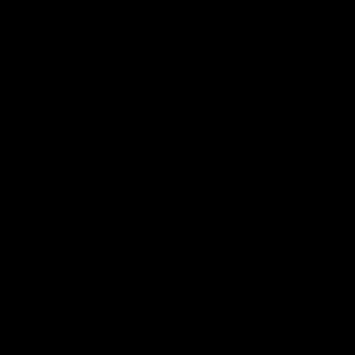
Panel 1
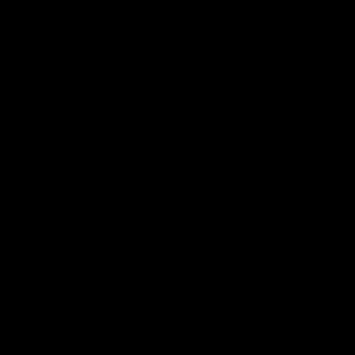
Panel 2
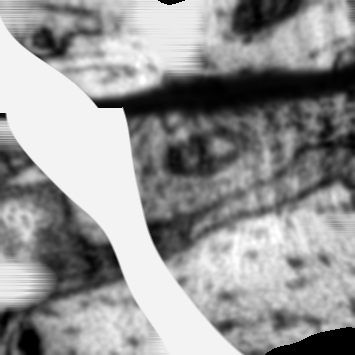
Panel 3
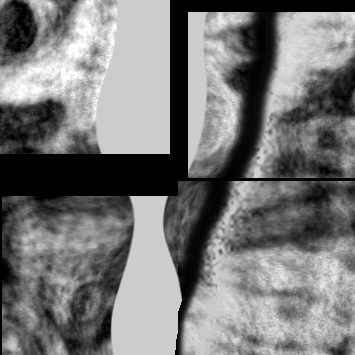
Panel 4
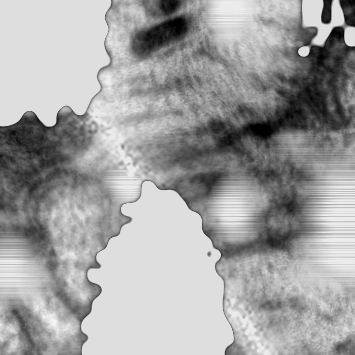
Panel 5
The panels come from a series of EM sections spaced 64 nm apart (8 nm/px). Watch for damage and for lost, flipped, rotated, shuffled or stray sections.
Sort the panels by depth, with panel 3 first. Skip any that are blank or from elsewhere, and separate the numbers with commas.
3, 5, 4

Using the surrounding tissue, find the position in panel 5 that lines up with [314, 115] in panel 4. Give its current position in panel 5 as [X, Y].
[301, 128]

